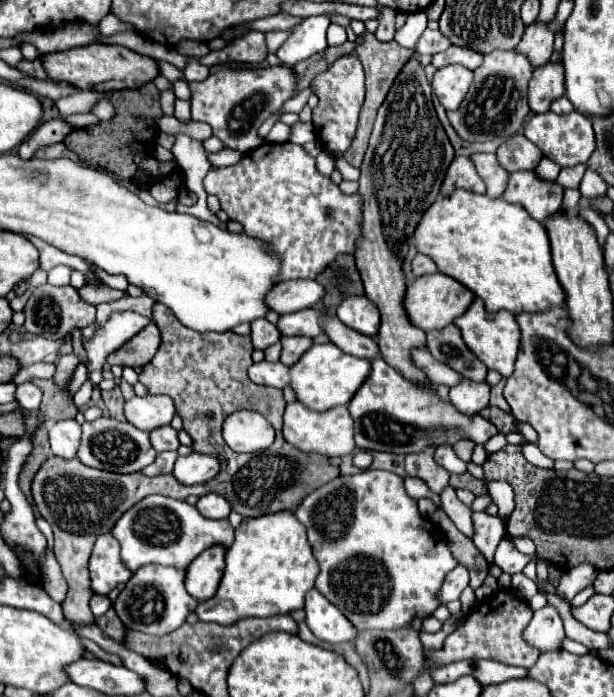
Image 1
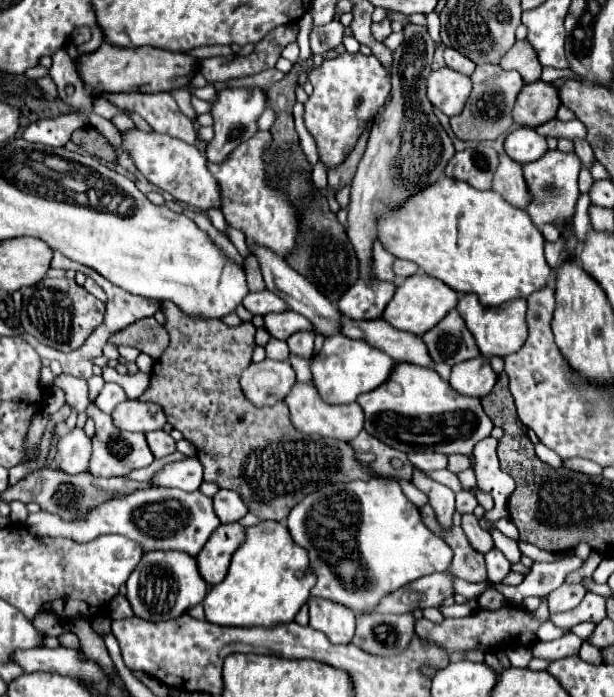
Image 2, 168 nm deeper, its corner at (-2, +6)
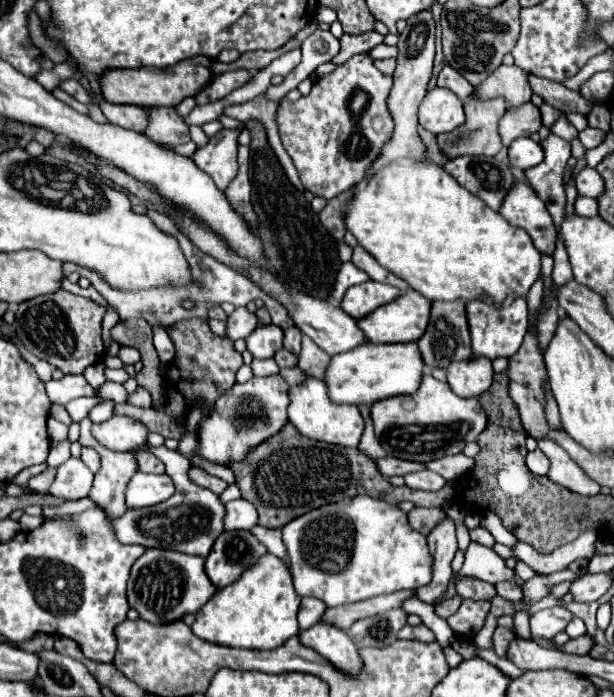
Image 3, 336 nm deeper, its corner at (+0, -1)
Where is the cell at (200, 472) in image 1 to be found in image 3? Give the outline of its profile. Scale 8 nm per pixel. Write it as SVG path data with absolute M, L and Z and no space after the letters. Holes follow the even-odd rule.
M138 472L126 486L126 508L148 508L168 500L174 494L174 482L168 474L142 474Z

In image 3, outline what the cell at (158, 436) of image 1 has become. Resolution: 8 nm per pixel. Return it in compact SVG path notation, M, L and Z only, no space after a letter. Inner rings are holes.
M146 450L136 452L136 460L138 460L138 472L146 472L146 474L162 474L164 472L164 464Z

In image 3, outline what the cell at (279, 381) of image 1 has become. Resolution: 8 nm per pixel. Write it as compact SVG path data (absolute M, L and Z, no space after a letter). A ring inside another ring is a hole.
M280 374L266 378L252 378L244 384L234 384L226 390L214 404L214 412L210 412L198 426L198 448L196 456L206 458L212 464L230 466L234 462L242 462L250 448L262 444L270 436L278 434L286 422L288 408L288 384Z

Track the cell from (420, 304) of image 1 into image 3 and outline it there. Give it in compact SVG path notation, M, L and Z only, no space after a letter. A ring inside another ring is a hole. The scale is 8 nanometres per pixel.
M406 290L402 296L356 320L366 342L380 344L376 338L420 338L428 326L430 300Z

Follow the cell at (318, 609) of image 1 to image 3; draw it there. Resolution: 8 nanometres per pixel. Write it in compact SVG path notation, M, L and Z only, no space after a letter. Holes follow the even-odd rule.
M318 622L308 630L298 634L300 642L308 648L314 648L324 660L328 660L334 668L342 670L342 674L358 674L362 672L362 658L354 642L346 636L344 630L332 628L330 624Z

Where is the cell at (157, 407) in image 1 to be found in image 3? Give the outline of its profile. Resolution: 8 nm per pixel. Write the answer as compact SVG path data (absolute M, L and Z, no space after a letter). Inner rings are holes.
M112 416L102 424L92 426L92 436L104 446L114 452L126 452L146 442L148 430L126 416Z

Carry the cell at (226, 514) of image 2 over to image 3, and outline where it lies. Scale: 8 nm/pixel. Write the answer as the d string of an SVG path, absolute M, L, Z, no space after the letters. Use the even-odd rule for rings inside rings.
M244 498L226 504L226 518L224 518L226 530L250 530L256 524L258 524L258 514L254 504L250 504Z

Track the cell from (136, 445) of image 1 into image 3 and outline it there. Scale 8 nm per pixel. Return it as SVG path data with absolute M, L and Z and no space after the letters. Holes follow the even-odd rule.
M86 416L80 422L80 444L90 446L100 454L102 468L94 478L94 486L90 490L90 498L94 504L98 504L110 518L122 516L126 512L124 504L124 490L130 482L130 478L138 472L136 460L132 452L112 452L94 442L92 438L92 420Z

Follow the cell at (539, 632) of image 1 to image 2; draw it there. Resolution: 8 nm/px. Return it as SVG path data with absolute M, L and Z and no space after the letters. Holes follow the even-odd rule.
M560 585L556 591L548 595L548 609L550 613L560 613L560 611L570 611L574 609L582 597L586 595L584 585Z

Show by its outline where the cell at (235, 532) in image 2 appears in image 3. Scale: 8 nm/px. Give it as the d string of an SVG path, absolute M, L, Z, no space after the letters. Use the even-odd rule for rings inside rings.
M228 530L222 536L218 536L218 540L214 542L214 548L210 550L210 554L206 558L206 574L216 588L224 588L224 586L232 584L234 580L238 580L238 576L242 576L242 572L248 566L254 566L266 552L268 552L266 546L252 532Z

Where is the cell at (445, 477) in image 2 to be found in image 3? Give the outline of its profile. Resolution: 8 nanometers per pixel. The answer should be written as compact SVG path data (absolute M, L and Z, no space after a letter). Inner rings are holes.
M420 470L420 472L406 474L404 480L406 480L406 486L408 486L408 488L428 490L428 492L438 492L438 490L446 484L446 480L444 480L440 474L430 472L430 470Z

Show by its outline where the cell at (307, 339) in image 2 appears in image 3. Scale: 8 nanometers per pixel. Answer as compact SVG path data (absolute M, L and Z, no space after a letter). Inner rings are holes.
M296 326L284 328L284 348L286 350L300 354L300 340L302 340L302 332L298 332Z

